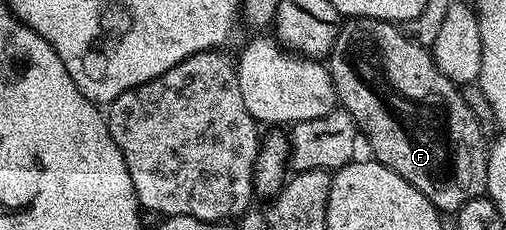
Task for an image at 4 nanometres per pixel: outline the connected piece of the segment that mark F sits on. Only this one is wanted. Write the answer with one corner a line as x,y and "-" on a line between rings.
366,16
346,19
327,57
329,74
340,107
353,115
364,139
369,139
372,159
411,182
442,213
456,214
471,198
486,195
487,133
471,114
464,91
440,72
432,51
397,28
396,23

